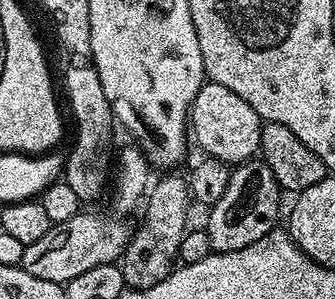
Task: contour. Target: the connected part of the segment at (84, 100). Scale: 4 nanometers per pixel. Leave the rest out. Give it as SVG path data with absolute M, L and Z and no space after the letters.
M79 55L77 71L63 71L65 95L69 98L69 111L73 114L73 123L77 132L73 135L73 148L65 155L63 181L71 185L75 197L83 205L93 203L111 183L111 168L115 163L115 147L113 151L113 107L107 101L107 93L103 93L103 81L99 81L99 73L93 68L93 57Z

